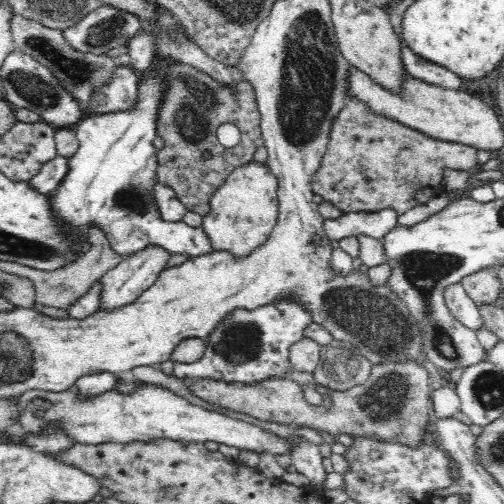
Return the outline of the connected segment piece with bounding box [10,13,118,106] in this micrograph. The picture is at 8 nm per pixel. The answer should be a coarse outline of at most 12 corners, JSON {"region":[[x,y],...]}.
{"region":[[14,13],[17,48],[86,106],[118,66],[68,47],[62,31]]}

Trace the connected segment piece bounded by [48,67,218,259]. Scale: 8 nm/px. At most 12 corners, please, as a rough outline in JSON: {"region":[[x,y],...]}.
{"region":[[163,67],[126,111],[82,119],[50,196],[79,257],[102,230],[122,259],[215,250],[155,199]]}

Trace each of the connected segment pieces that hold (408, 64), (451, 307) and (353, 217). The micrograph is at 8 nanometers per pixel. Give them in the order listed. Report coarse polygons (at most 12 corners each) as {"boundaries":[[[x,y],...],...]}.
{"boundaries":[[[401,46],[405,69],[414,79],[465,91],[450,69],[430,63]],[[460,282],[448,284],[442,297],[450,314],[476,331],[483,325],[478,305]],[[392,209],[349,212],[325,220],[331,241],[358,236],[383,240],[396,228]]]}

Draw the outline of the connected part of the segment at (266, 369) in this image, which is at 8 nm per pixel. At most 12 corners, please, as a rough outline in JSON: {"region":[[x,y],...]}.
{"region":[[292,301],[236,309],[174,377],[287,379],[310,313]]}

